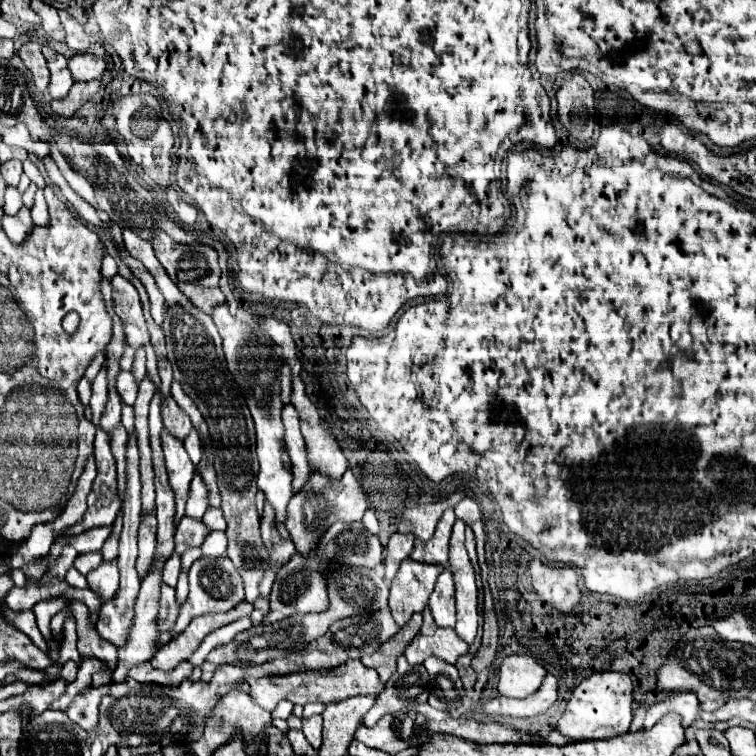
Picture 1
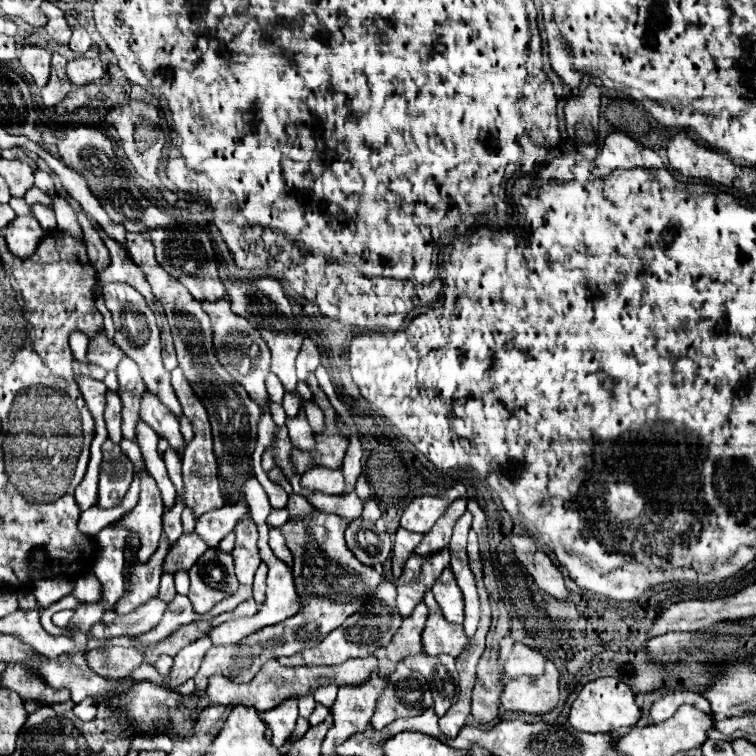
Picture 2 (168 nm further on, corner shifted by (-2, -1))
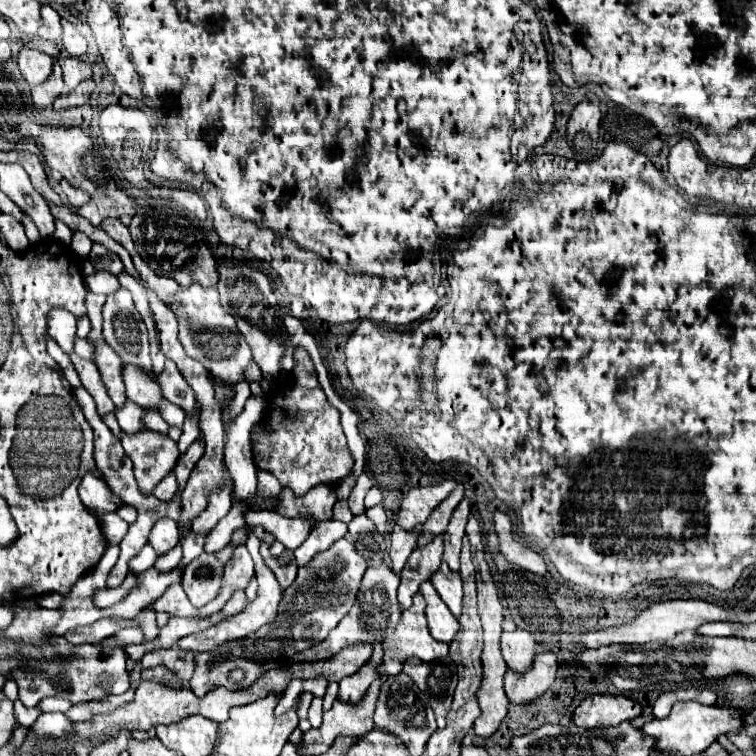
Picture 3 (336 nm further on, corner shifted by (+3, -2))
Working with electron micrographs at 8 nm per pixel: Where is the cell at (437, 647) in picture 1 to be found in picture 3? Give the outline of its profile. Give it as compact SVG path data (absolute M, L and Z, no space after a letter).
M425 581L421 585L421 595L425 597L427 601L427 623L429 623L429 633L433 639L441 641L441 643L451 643L453 637L457 635L459 631L459 623L457 619L451 615L451 611L443 605L441 597L435 593L433 585L429 581Z

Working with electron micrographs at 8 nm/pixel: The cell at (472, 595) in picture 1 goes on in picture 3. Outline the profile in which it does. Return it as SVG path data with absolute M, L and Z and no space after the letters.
M463 499L451 521L449 521L449 527L447 531L443 533L443 543L445 543L445 553L443 553L443 561L449 565L451 571L459 571L459 553L461 553L461 539L465 535L465 523L467 523L467 517L469 517L469 503L467 499Z

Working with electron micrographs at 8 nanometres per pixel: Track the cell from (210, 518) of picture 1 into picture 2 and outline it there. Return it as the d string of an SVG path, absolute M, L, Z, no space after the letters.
M238 502L236 506L224 506L220 510L212 510L196 520L196 534L208 544L208 548L216 548L218 542L234 530L234 526L248 516L246 502Z

